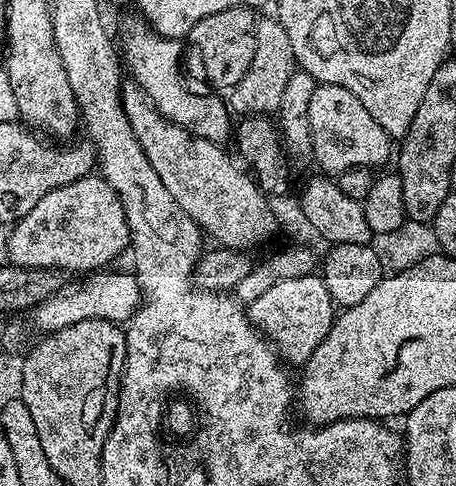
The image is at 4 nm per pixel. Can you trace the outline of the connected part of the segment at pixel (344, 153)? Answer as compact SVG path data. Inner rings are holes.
M321 83L314 89L314 97L310 97L310 137L312 138L312 159L321 167L328 177L338 177L343 171L355 167L380 169L394 151L393 140L370 117L366 105L350 93L342 85Z

